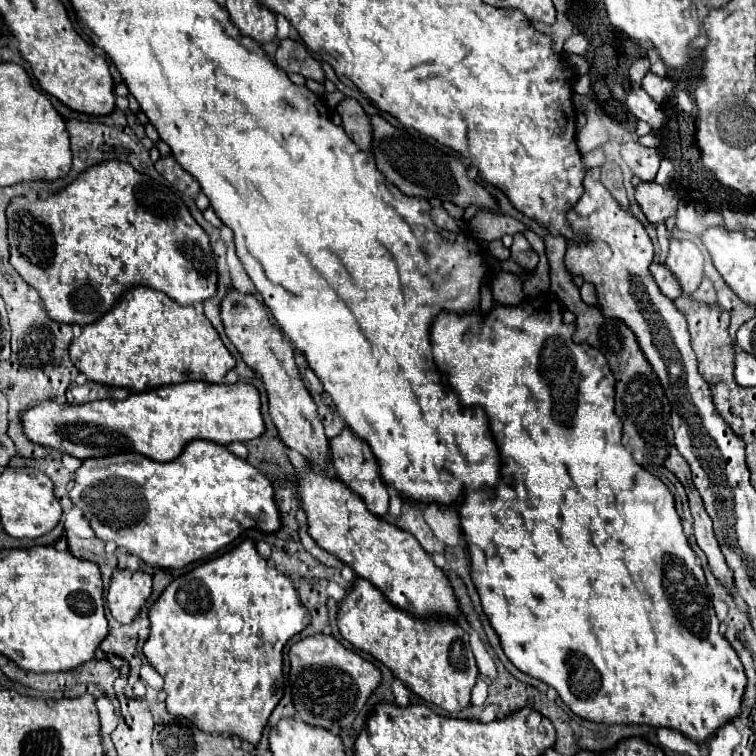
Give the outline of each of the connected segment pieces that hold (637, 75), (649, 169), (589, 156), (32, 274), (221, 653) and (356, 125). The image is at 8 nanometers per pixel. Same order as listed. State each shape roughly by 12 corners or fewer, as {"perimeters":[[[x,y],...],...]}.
{"perimeters":[[[638,58],[630,66],[632,86],[638,88],[650,70],[648,58]],[[638,142],[622,146],[622,158],[642,182],[654,180],[660,154]],[[598,148],[582,155],[586,168],[602,167],[604,153]],[[102,162],[8,210],[10,264],[56,322],[132,286],[216,296],[178,192]],[[252,540],[162,592],[166,706],[258,744],[310,624]],[[354,98],[338,104],[346,134],[362,148],[372,144],[372,128]]]}

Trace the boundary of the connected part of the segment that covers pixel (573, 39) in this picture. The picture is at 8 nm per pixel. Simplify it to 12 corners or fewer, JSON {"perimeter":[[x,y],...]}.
{"perimeter":[[573,34],[564,43],[564,52],[585,56],[587,38]]}

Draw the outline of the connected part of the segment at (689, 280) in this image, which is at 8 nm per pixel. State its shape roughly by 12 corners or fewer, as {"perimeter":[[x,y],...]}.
{"perimeter":[[670,238],[666,266],[684,294],[704,278],[702,252],[688,240]]}

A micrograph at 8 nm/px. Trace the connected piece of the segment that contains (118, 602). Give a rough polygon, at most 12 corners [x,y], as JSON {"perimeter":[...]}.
{"perimeter":[[116,570],[108,606],[130,624],[152,594],[152,576]]}

